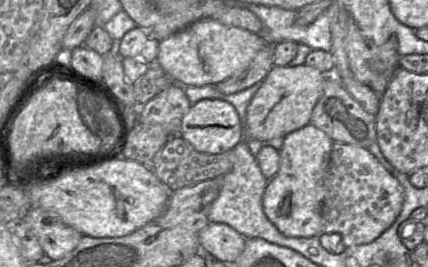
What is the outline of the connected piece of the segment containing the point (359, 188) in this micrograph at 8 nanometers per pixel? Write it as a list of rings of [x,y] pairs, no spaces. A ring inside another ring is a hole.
[[[334,141],[321,208],[321,232],[337,233],[345,247],[368,244],[386,231],[400,214],[403,188],[368,149]]]

